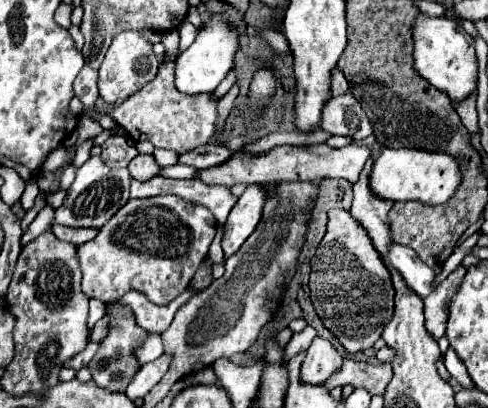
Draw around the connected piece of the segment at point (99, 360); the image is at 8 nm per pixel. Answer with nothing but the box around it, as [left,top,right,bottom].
[89,302,147,392]

